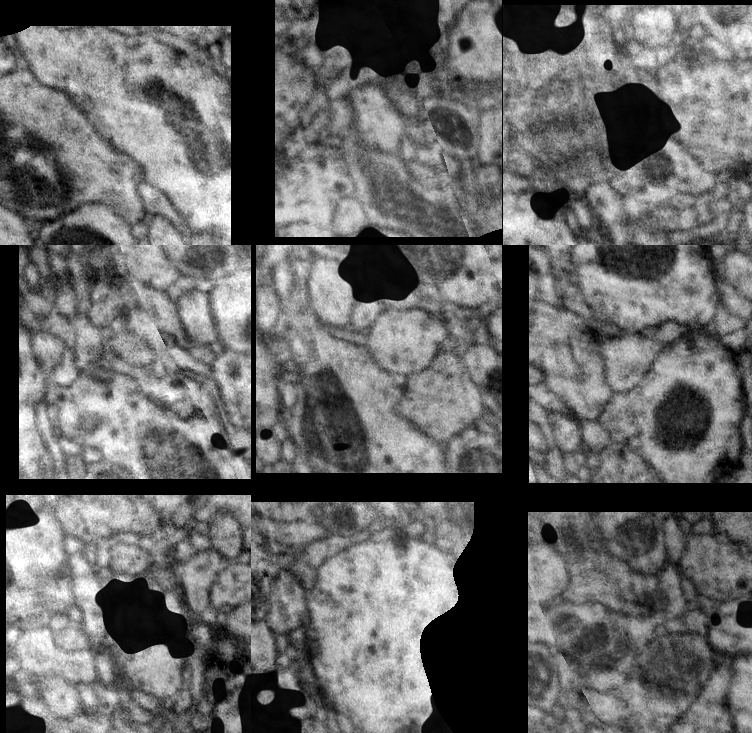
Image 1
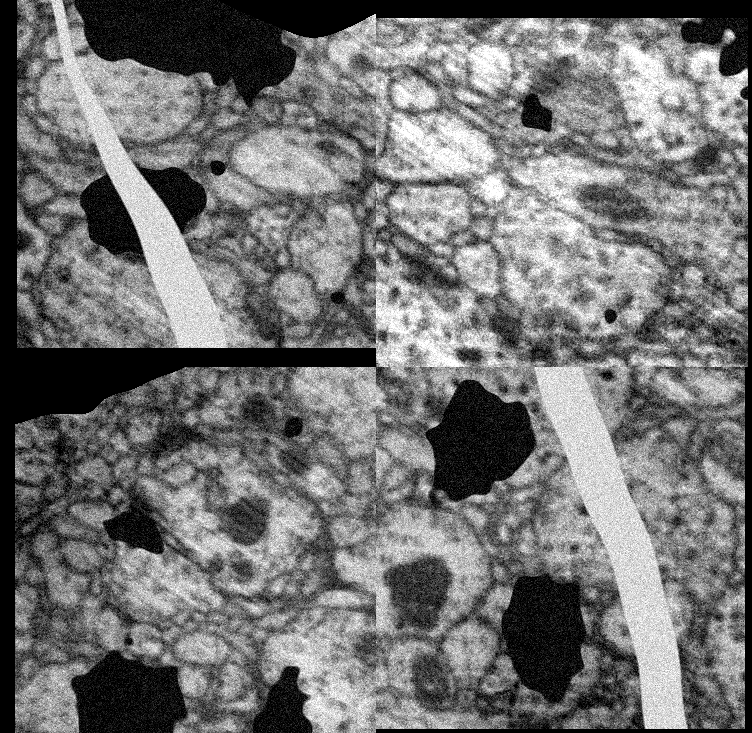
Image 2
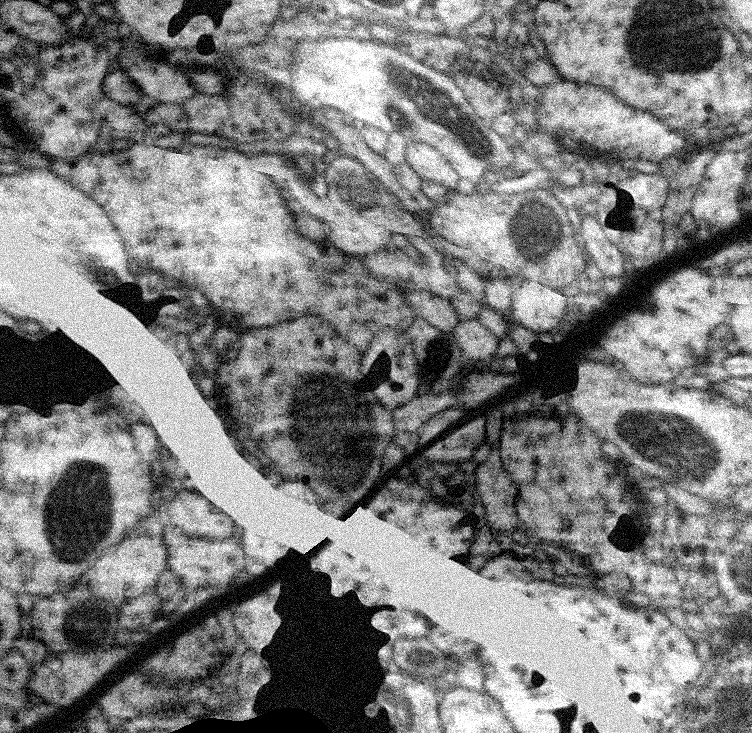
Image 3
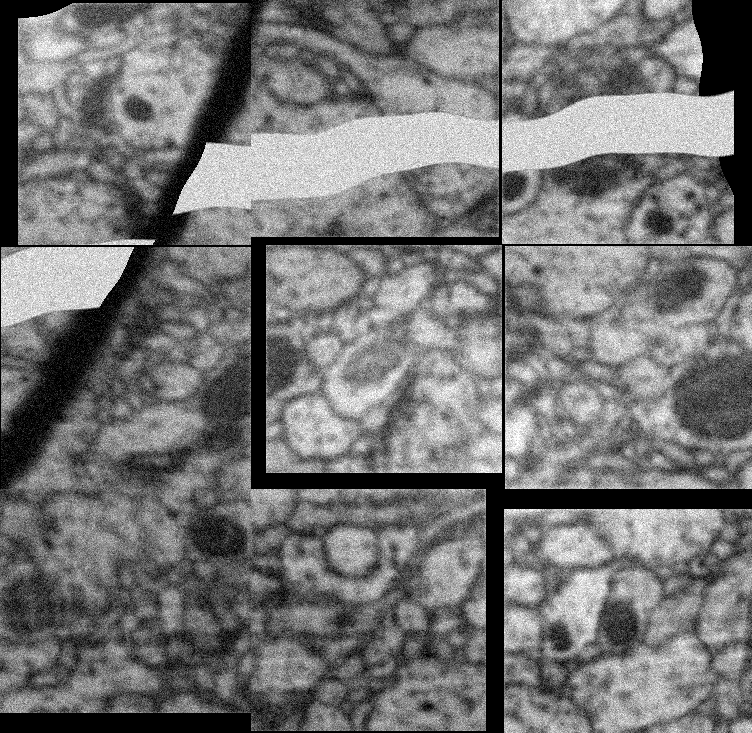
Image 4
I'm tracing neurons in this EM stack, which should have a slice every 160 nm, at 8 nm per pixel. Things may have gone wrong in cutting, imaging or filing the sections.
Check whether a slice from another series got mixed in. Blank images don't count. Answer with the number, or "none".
none

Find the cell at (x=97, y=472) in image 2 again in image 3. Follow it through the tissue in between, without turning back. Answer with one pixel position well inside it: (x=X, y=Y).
(x=462, y=3)

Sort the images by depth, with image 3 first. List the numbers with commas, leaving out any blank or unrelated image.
3, 2, 4, 1

